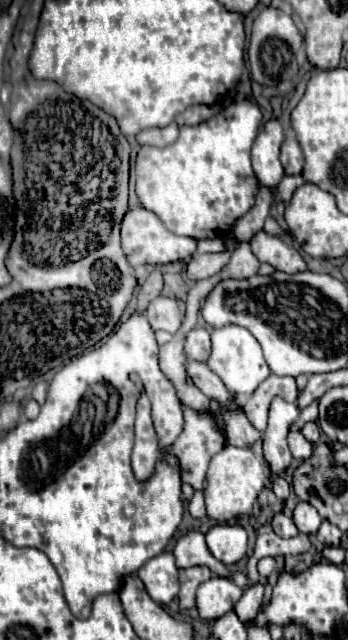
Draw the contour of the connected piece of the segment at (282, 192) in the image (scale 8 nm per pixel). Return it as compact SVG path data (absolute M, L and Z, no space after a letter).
M301 174L296 175L284 175L282 178L282 182L278 184L278 190L276 190L276 200L278 202L288 202L290 198L292 198L292 194L294 194L294 190L298 188L298 186L302 186L306 180L302 178Z

